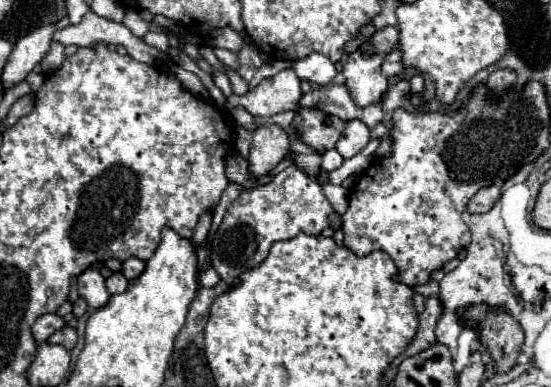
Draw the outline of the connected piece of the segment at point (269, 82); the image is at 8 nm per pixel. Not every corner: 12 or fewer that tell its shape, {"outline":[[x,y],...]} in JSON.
{"outline":[[293,68],[227,98],[225,108],[253,116],[297,110],[301,80]]}

